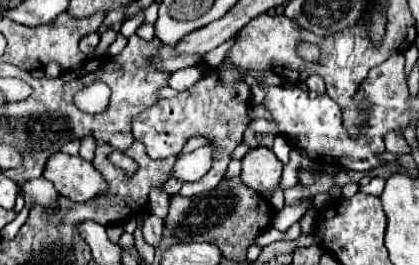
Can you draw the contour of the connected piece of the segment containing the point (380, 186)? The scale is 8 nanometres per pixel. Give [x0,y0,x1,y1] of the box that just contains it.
[360,177,386,197]

